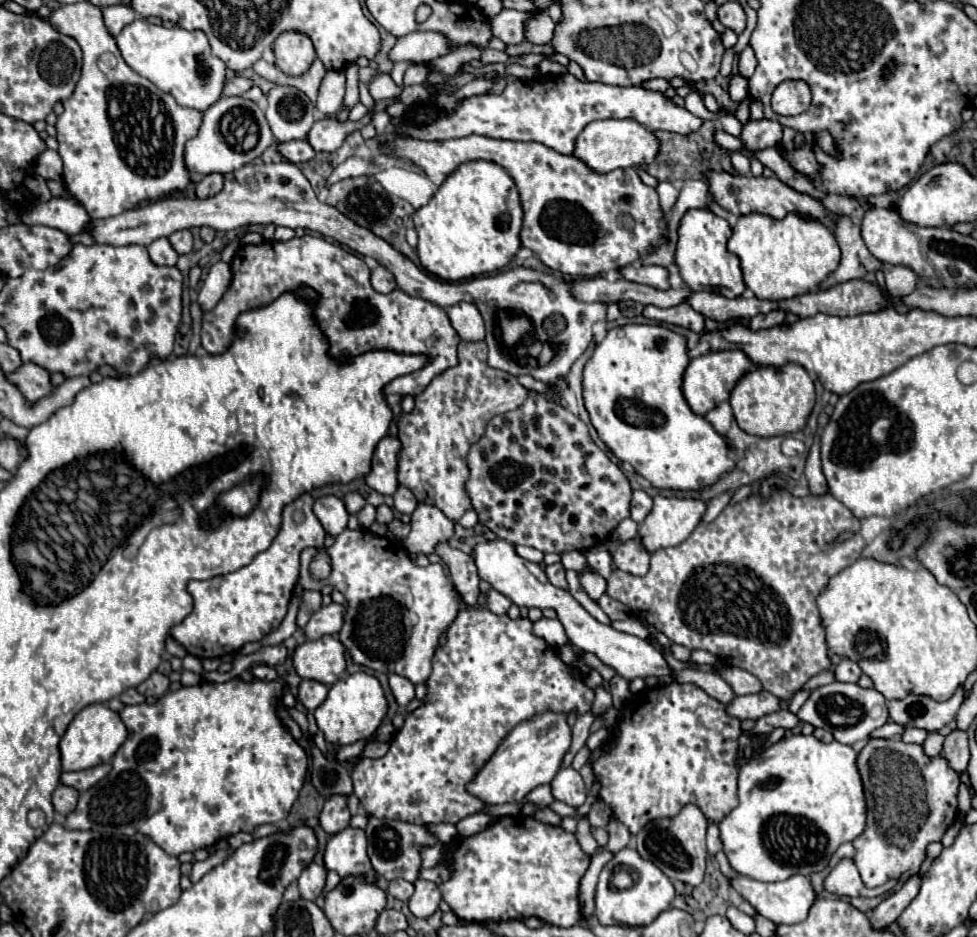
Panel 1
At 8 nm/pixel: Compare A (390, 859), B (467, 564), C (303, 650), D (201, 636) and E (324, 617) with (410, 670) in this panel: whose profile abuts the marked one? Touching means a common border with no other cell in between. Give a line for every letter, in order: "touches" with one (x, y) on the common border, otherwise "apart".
A: apart
B: touches (453, 585)
C: touches (341, 643)
D: touches (299, 566)
E: touches (343, 620)

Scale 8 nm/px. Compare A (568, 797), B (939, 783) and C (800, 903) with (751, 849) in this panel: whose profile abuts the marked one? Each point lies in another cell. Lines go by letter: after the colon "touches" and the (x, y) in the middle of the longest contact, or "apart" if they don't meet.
A: apart
B: touches (865, 809)
C: touches (772, 881)

